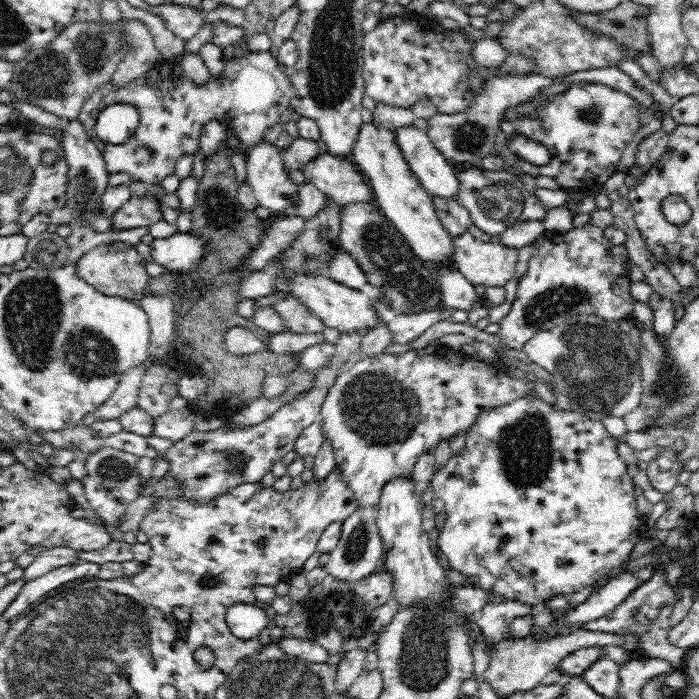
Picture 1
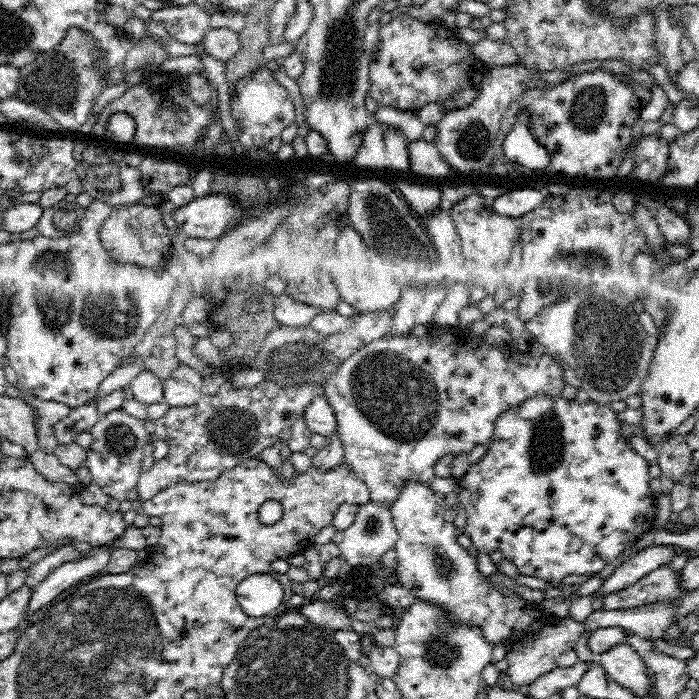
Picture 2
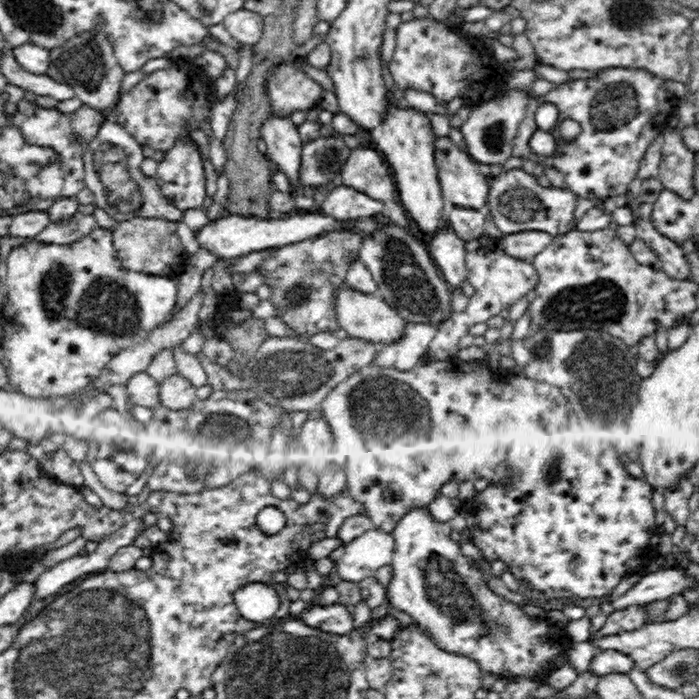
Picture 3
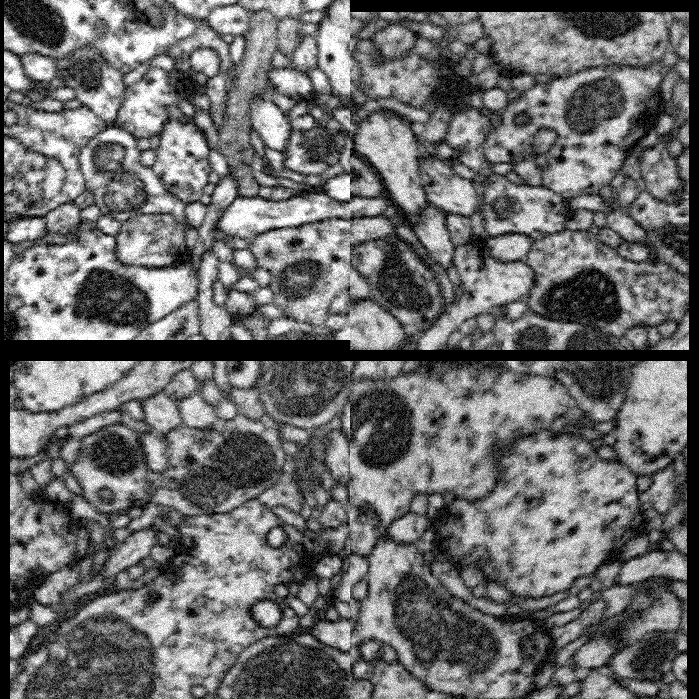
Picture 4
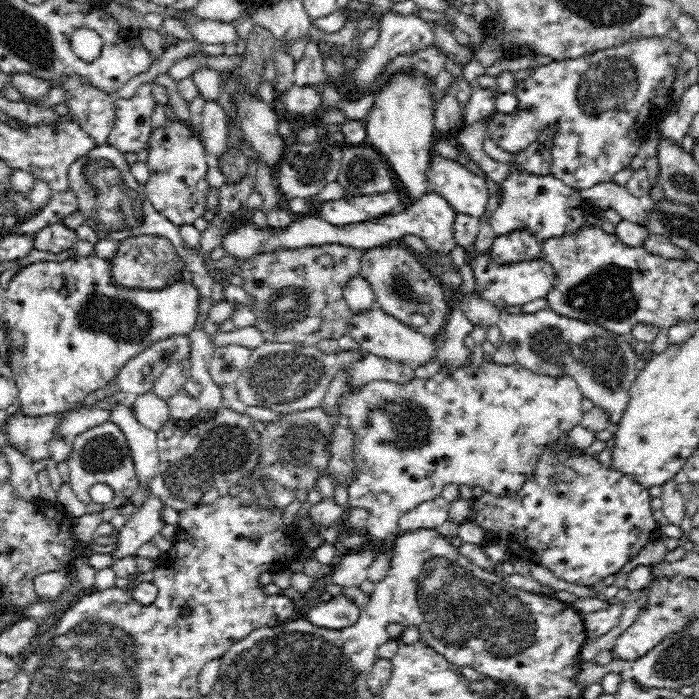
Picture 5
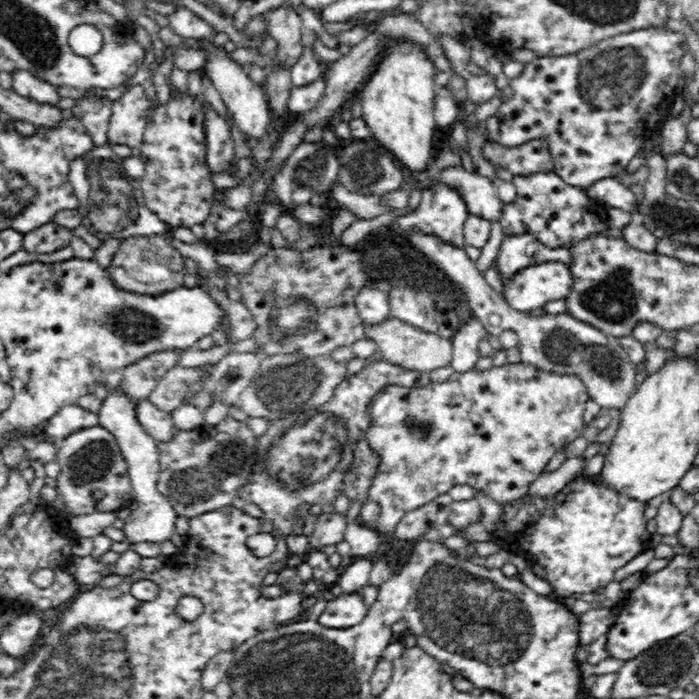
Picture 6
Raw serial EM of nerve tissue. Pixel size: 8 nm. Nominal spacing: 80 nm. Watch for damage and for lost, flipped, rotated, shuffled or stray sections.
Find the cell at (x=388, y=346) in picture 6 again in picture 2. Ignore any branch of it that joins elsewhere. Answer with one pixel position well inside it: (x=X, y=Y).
(x=365, y=282)

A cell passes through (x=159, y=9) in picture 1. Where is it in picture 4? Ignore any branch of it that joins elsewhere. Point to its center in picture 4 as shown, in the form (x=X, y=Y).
(x=197, y=1)

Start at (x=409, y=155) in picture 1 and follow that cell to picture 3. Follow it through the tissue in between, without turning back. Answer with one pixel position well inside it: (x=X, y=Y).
(x=462, y=183)

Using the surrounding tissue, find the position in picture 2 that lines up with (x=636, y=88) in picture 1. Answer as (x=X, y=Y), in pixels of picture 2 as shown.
(x=631, y=80)

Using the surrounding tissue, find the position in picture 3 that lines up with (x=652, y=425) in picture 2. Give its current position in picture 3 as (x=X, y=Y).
(x=658, y=452)

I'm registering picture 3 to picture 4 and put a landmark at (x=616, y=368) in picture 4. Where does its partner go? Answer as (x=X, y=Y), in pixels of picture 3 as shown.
(x=623, y=384)

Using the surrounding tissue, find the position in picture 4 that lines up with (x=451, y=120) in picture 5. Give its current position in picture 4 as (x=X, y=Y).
(x=441, y=136)

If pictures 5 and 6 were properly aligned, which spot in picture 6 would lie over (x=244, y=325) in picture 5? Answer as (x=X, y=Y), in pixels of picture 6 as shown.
(x=248, y=331)

